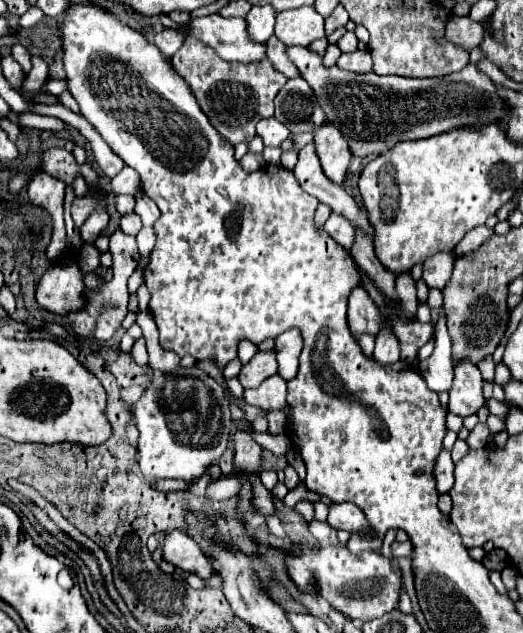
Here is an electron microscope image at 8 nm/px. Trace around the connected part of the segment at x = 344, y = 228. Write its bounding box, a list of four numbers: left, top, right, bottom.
[325,214,355,248]

